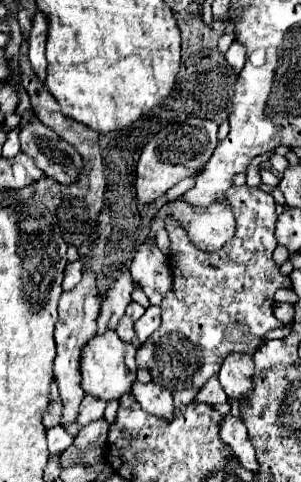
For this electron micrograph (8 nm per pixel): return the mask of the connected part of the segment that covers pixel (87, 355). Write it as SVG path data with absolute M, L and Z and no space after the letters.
M107 329L103 335L95 335L87 341L87 345L81 349L81 387L87 395L93 395L103 401L121 399L123 393L131 393L131 383L137 373L135 365L135 351L137 347L133 343L125 343L119 339L119 335L113 329Z

